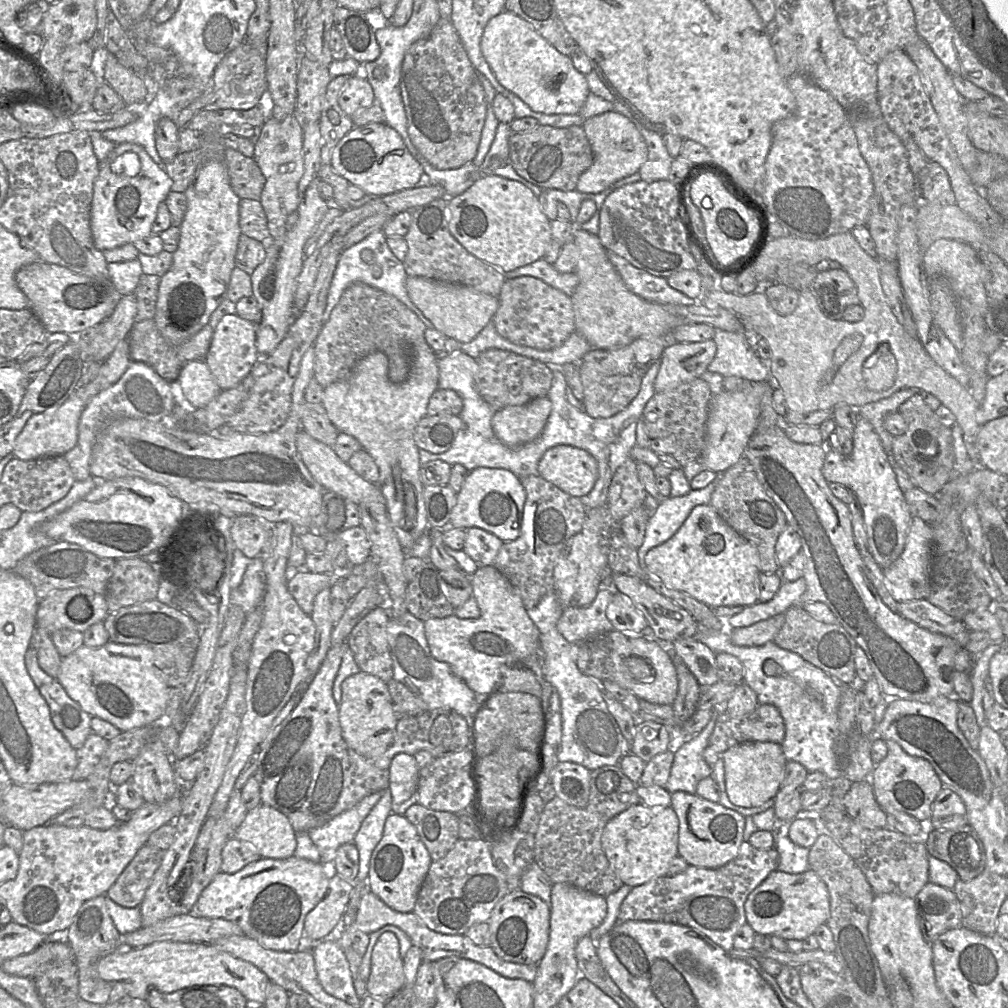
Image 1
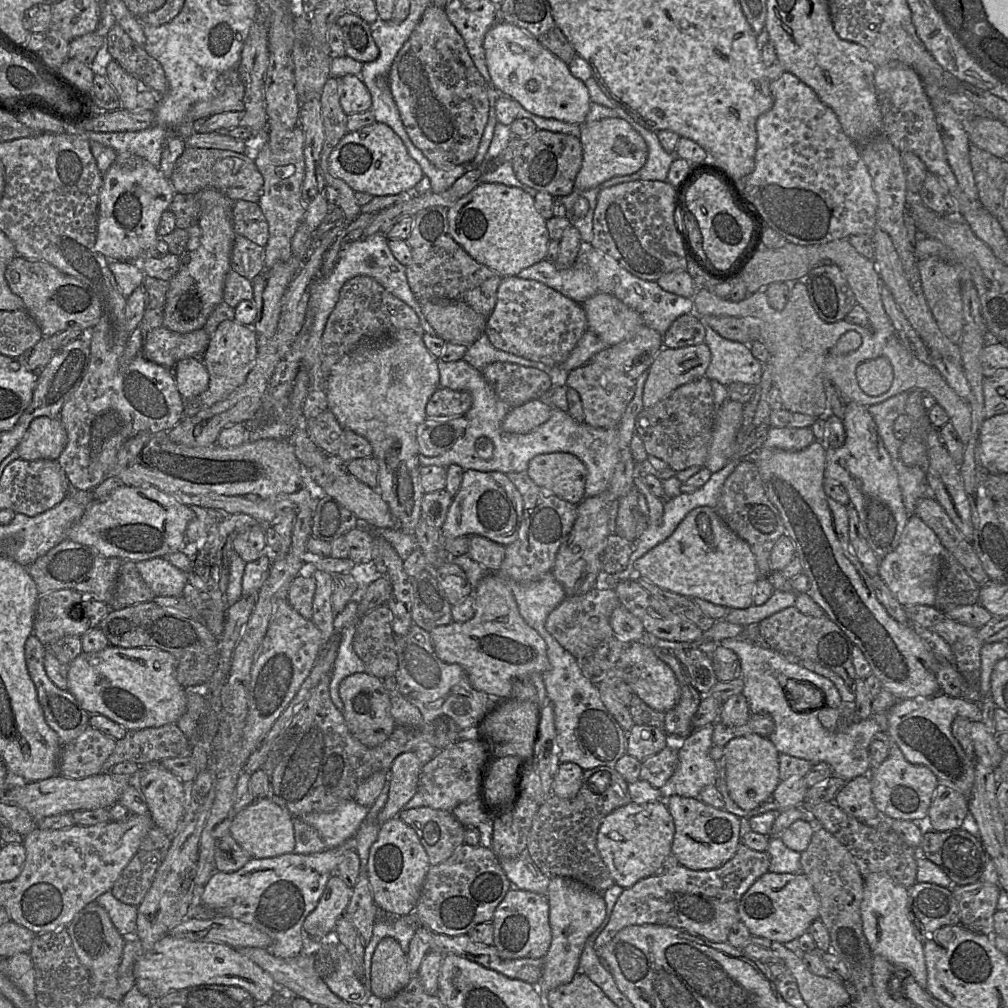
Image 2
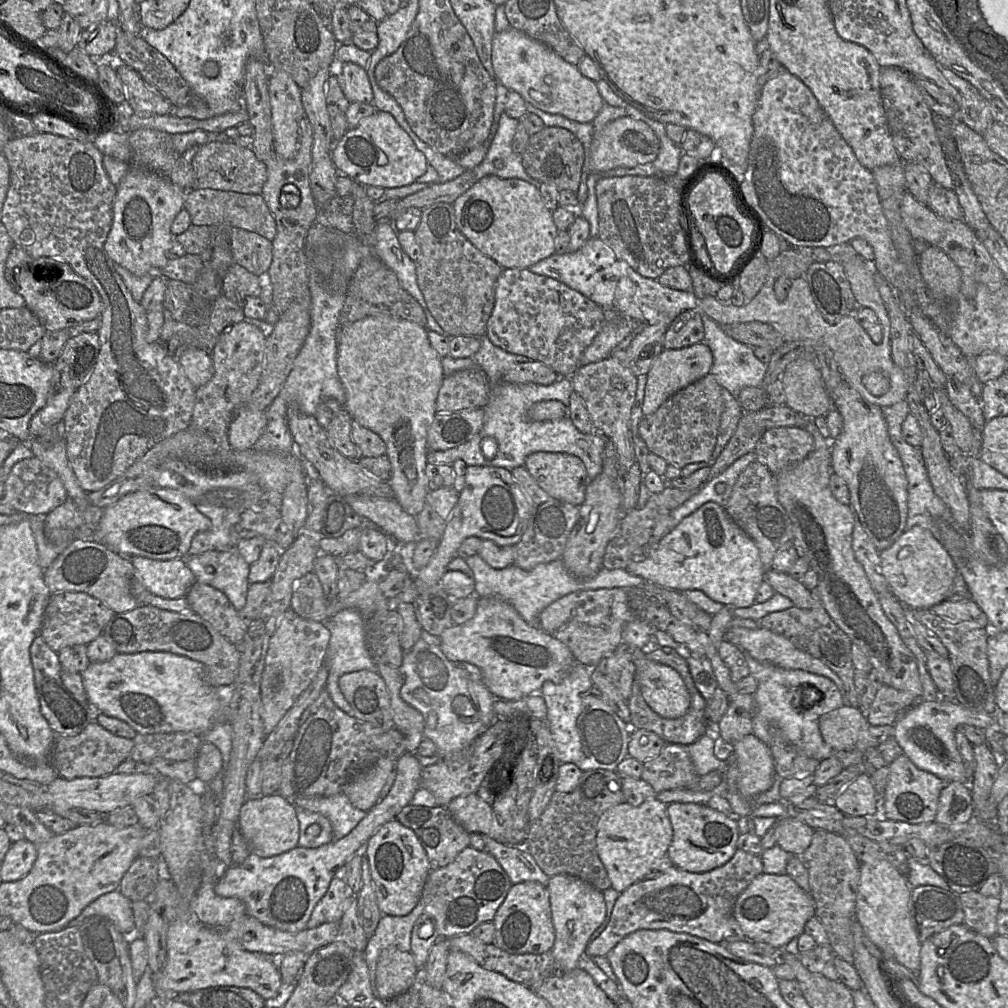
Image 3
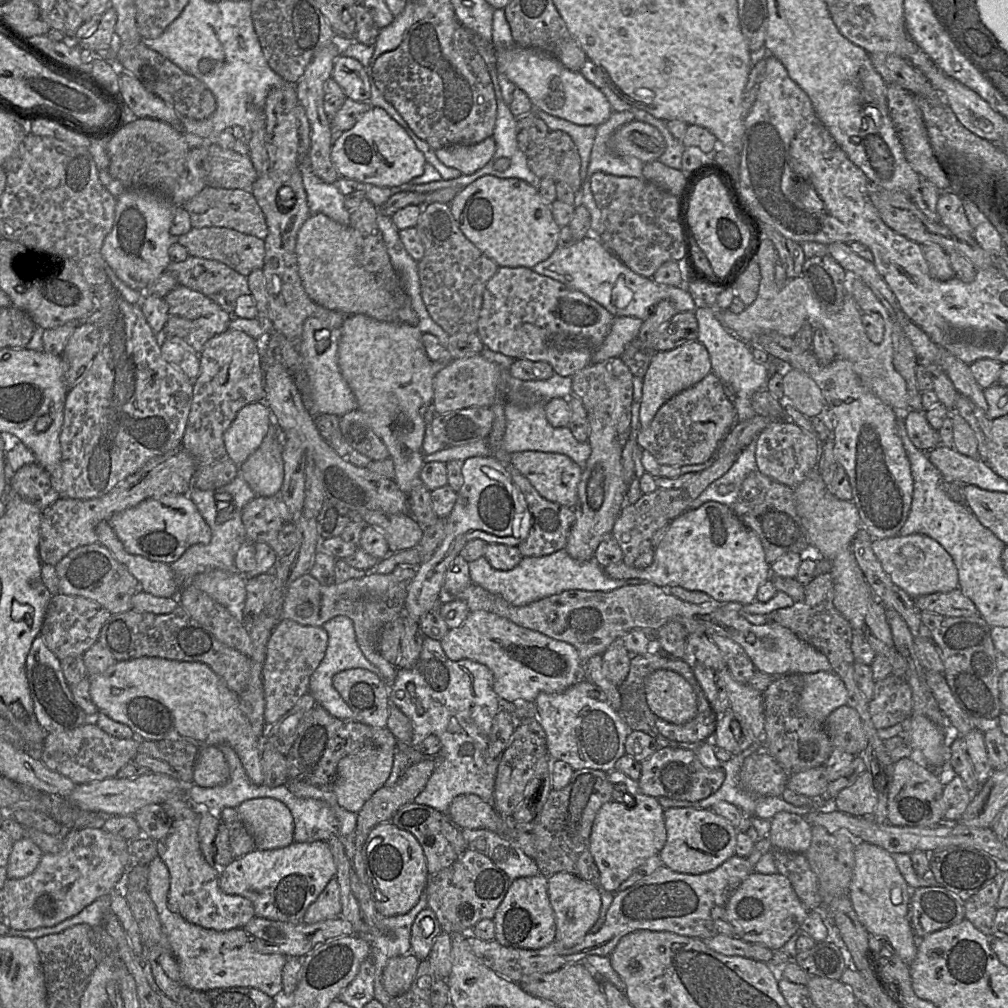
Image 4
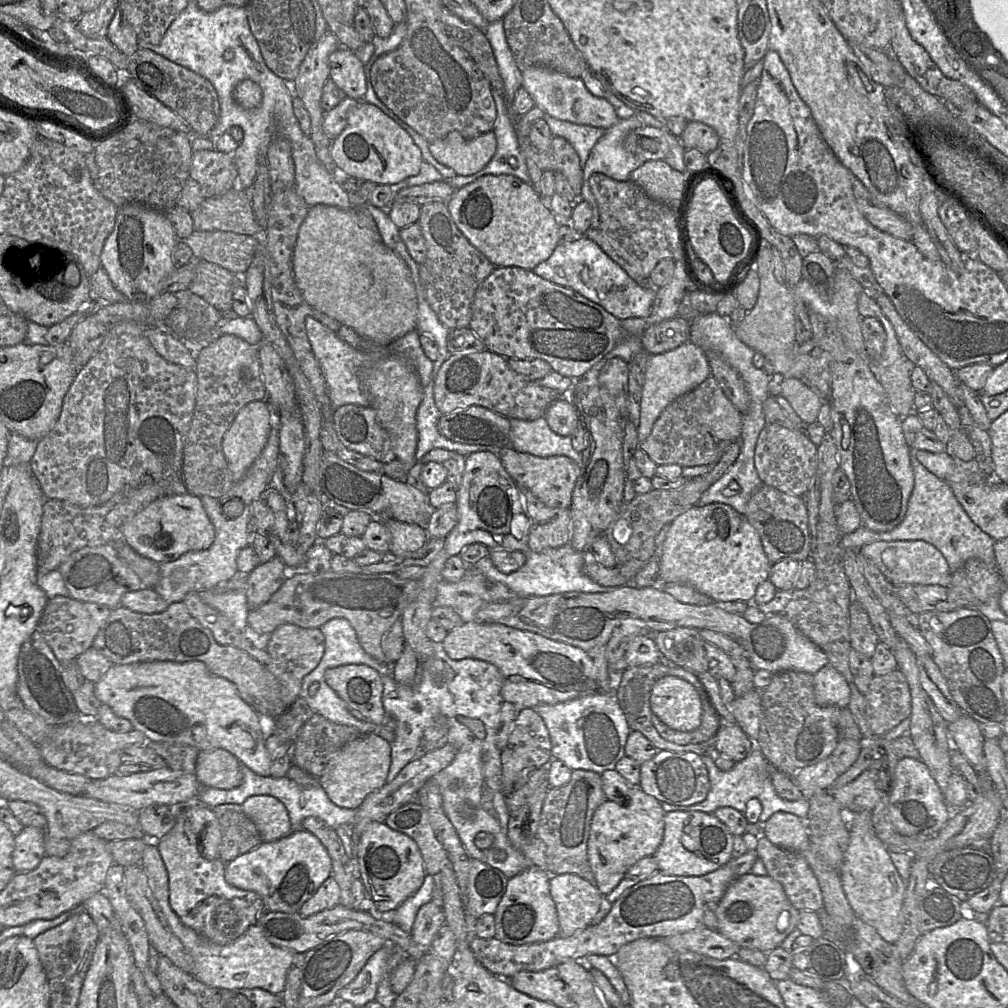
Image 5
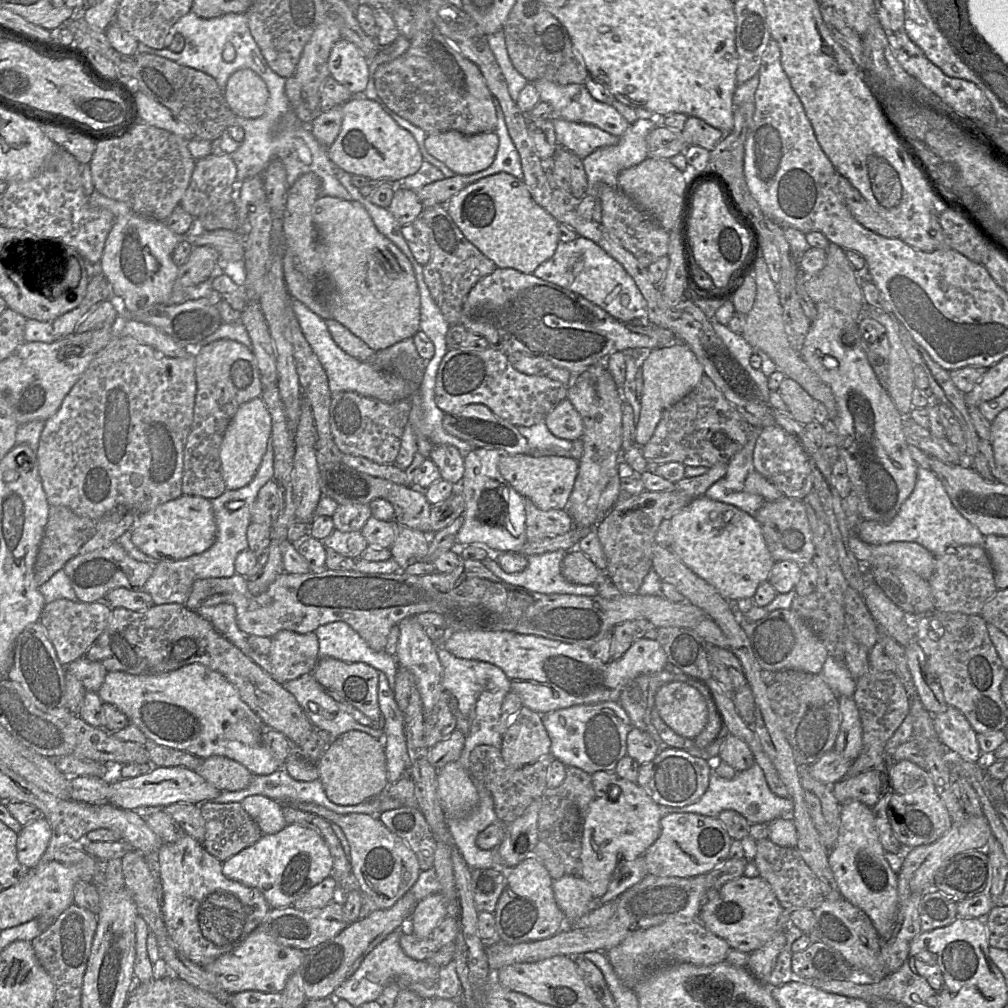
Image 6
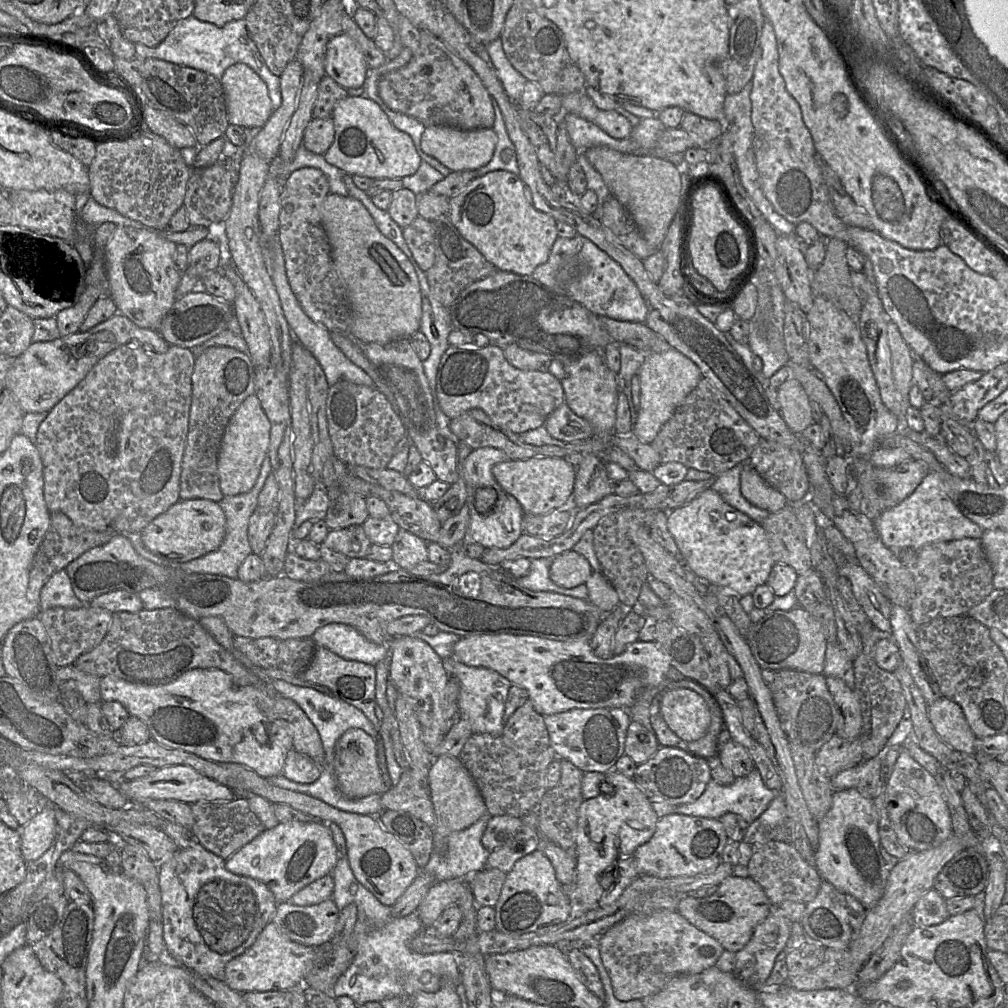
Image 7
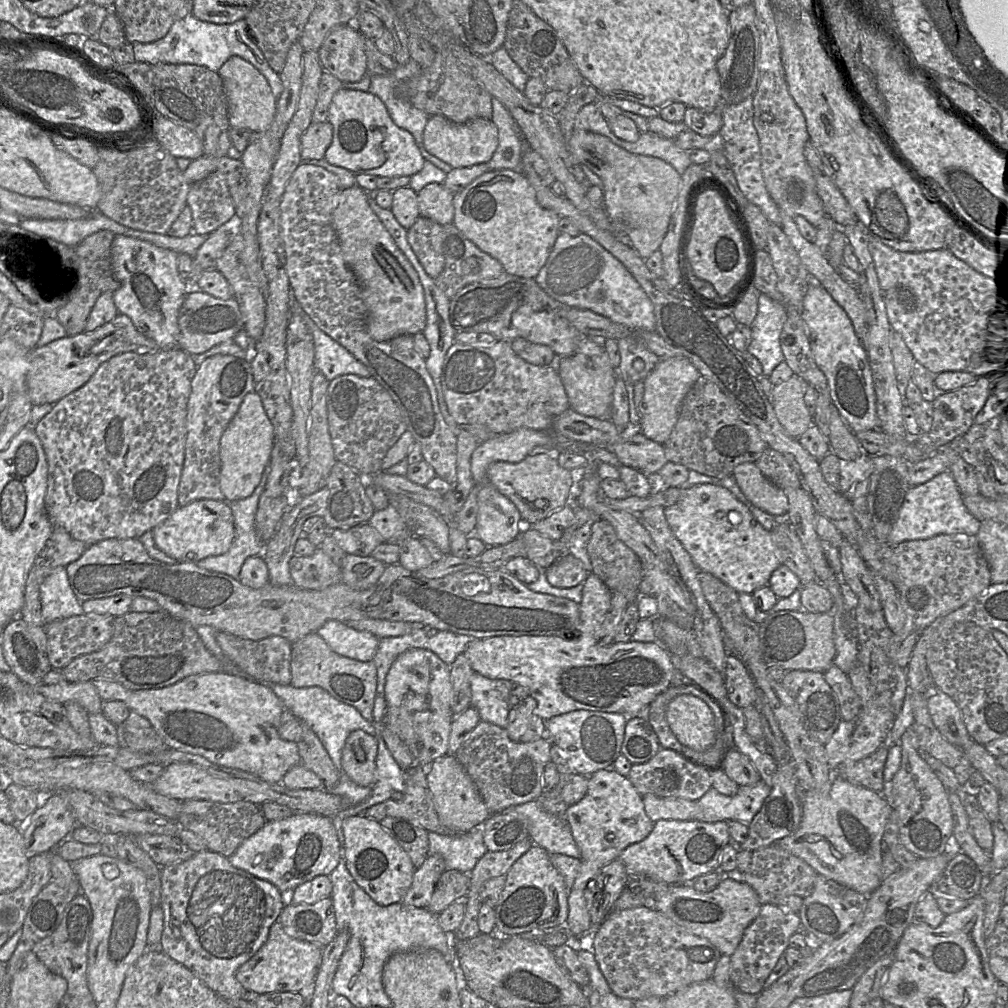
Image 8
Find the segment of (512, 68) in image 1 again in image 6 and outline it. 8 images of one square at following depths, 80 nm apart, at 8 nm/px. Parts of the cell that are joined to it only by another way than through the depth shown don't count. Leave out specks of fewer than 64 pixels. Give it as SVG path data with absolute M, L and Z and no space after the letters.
M539 79L531 83L535 85L540 101L553 107L554 117L556 118L594 125L617 137L621 137L630 125L612 105L595 100L584 84L559 85L545 79Z

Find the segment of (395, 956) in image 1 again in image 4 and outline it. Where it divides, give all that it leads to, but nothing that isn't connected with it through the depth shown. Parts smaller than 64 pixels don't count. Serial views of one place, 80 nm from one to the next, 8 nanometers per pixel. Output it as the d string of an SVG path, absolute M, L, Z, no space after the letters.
M413 953L388 960L383 970L383 986L391 997L400 996L410 989L419 963Z

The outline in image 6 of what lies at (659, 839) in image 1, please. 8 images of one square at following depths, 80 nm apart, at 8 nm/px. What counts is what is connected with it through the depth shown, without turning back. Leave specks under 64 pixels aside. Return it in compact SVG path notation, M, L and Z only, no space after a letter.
M617 776L617 786L621 792L616 800L596 797L590 802L584 823L581 877L589 885L595 899L606 893L619 861L643 856L661 831L660 806L637 783Z

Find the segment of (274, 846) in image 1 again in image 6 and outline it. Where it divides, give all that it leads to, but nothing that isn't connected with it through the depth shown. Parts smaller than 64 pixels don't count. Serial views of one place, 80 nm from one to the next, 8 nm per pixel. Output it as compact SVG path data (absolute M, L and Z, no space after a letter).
M253 795L245 798L241 804L258 823L263 835L278 833L287 825L283 815L283 805L276 800Z

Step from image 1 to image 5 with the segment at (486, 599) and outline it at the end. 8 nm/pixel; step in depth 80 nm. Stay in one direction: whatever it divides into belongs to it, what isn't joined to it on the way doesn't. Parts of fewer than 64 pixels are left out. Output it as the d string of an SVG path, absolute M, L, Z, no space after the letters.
M467 622L449 631L442 641L453 660L476 659L496 666L503 676L501 697L518 708L554 705L599 691L595 667L584 650L539 634L503 624Z

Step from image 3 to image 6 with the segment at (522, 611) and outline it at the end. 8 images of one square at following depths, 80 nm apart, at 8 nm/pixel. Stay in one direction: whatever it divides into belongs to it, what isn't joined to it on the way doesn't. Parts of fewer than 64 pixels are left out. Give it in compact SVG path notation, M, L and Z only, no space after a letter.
M558 550L527 557L528 565L518 573L504 572L495 555L482 561L494 575L508 584L523 587L542 594L570 594L594 597L599 596L593 585L576 585L567 582L561 574L561 563L567 551Z

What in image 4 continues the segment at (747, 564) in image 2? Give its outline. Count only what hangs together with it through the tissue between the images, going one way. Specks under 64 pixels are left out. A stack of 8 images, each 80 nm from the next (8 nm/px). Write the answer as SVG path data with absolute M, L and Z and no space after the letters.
M716 501L687 509L673 519L655 549L650 566L639 569L620 562L603 569L612 579L635 578L660 587L679 586L704 592L719 603L738 602L742 605L756 601L758 588L771 576L770 565L757 534L745 526L729 507Z

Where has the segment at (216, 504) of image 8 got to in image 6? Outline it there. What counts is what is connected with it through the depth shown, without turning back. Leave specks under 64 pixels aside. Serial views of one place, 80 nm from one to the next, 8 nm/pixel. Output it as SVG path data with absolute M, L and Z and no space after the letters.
M182 495L140 515L128 533L130 541L157 561L182 560L200 554L215 542L217 525L210 500Z

